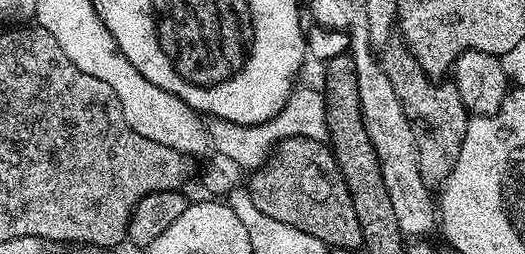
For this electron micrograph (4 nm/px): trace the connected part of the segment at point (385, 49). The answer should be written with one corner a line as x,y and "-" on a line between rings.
390,39
380,46
379,64
382,73
391,79
391,87
395,87
395,95
399,95
399,103
413,130
419,171
426,185
440,186
451,175
455,159
459,159
459,147
463,147
463,135
470,118
463,99
459,99
459,91
453,86
452,80
445,79
438,83
427,76
400,39

